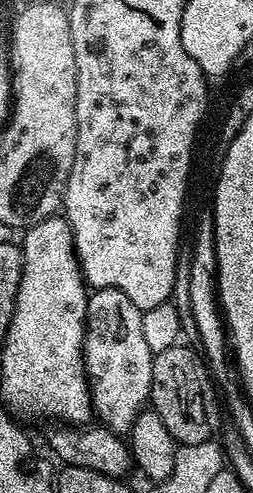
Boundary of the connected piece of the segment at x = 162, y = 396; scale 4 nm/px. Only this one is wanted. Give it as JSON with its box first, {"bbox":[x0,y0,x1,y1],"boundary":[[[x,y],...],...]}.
{"bbox":[150,343,221,445],"boundary":[[[177,343],[169,350],[154,353],[150,407],[159,415],[161,422],[165,422],[165,430],[169,430],[176,445],[215,440],[219,412],[221,416],[221,400],[216,385],[204,357],[196,349],[195,353],[193,349],[183,347],[182,343]]]}

